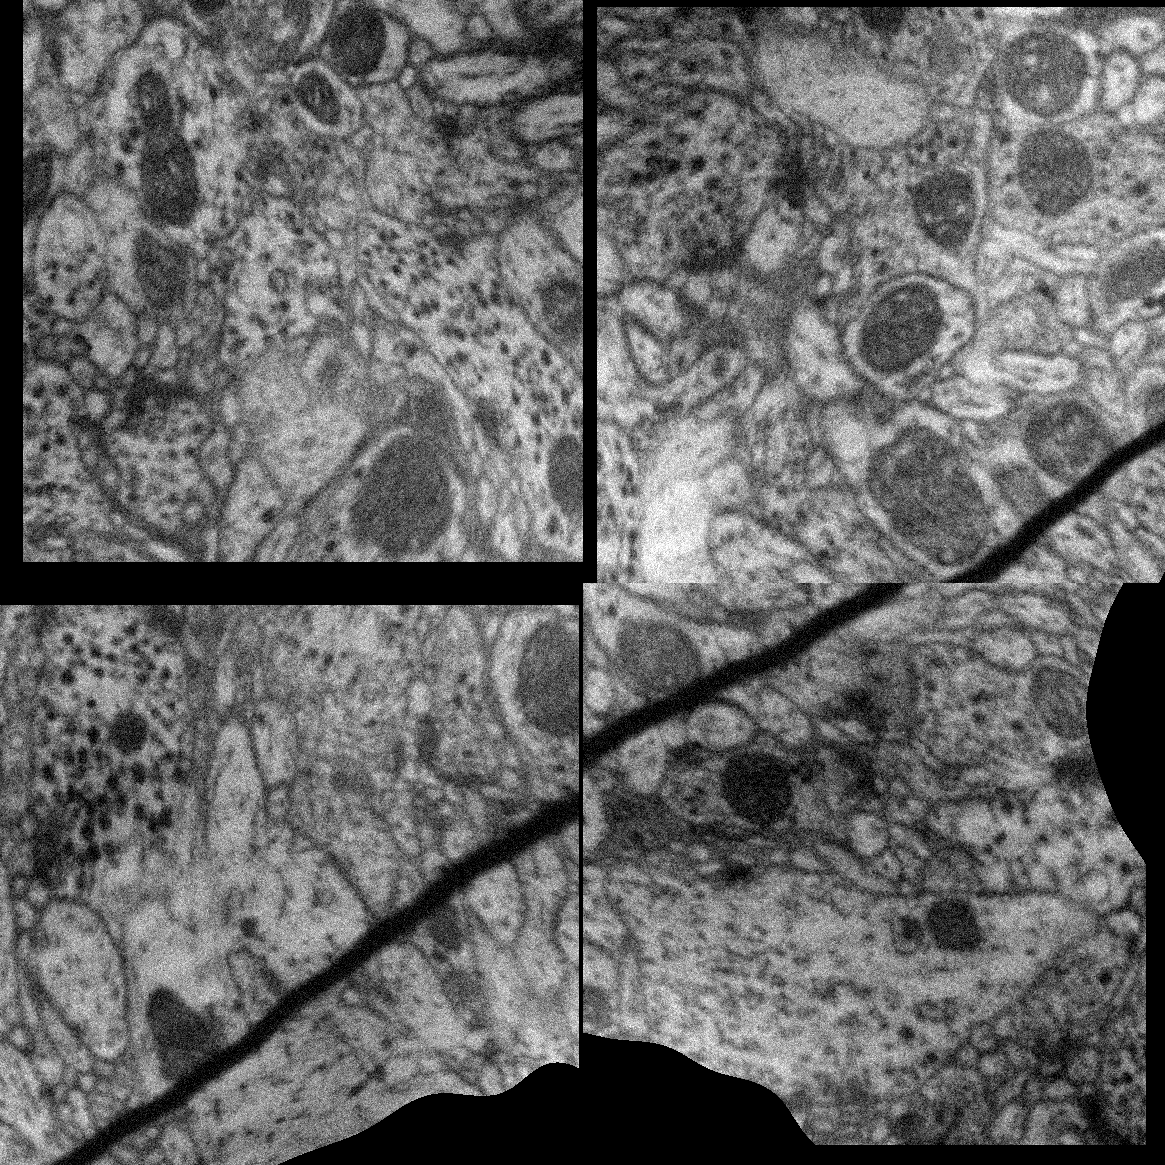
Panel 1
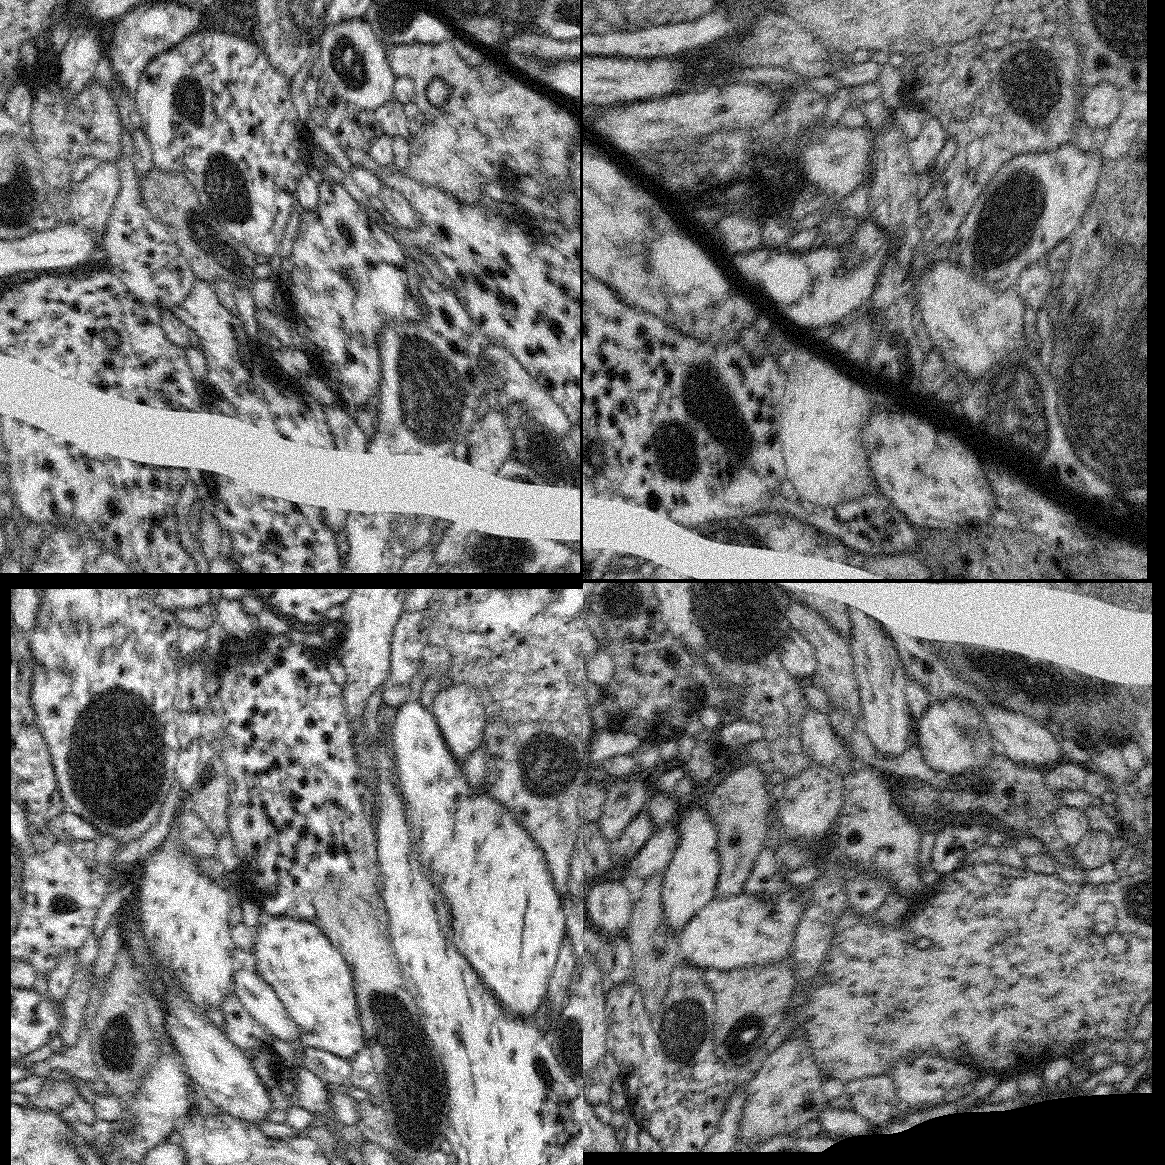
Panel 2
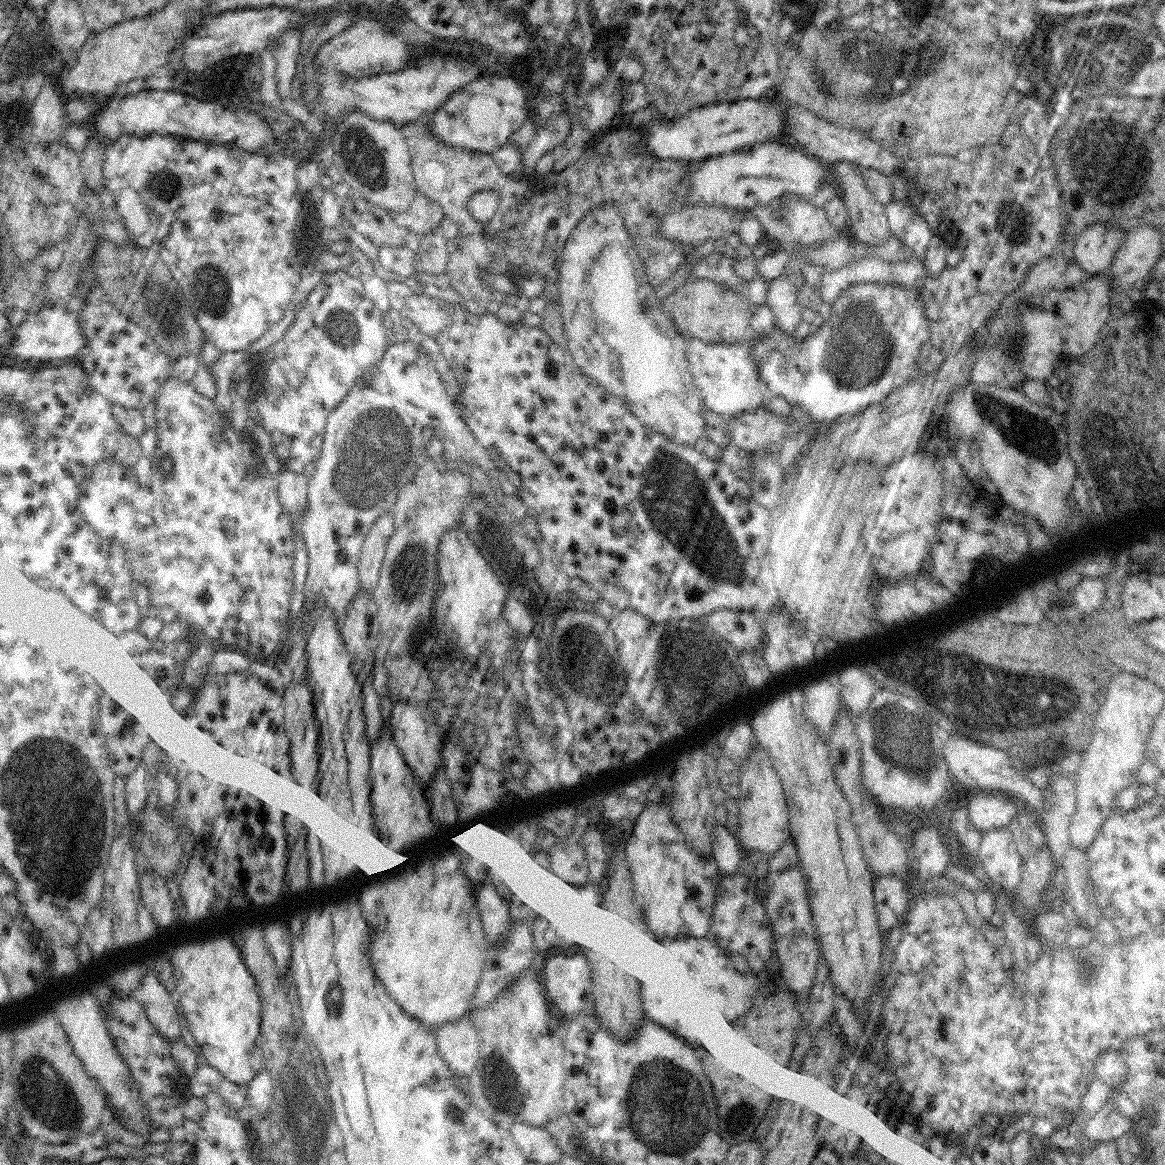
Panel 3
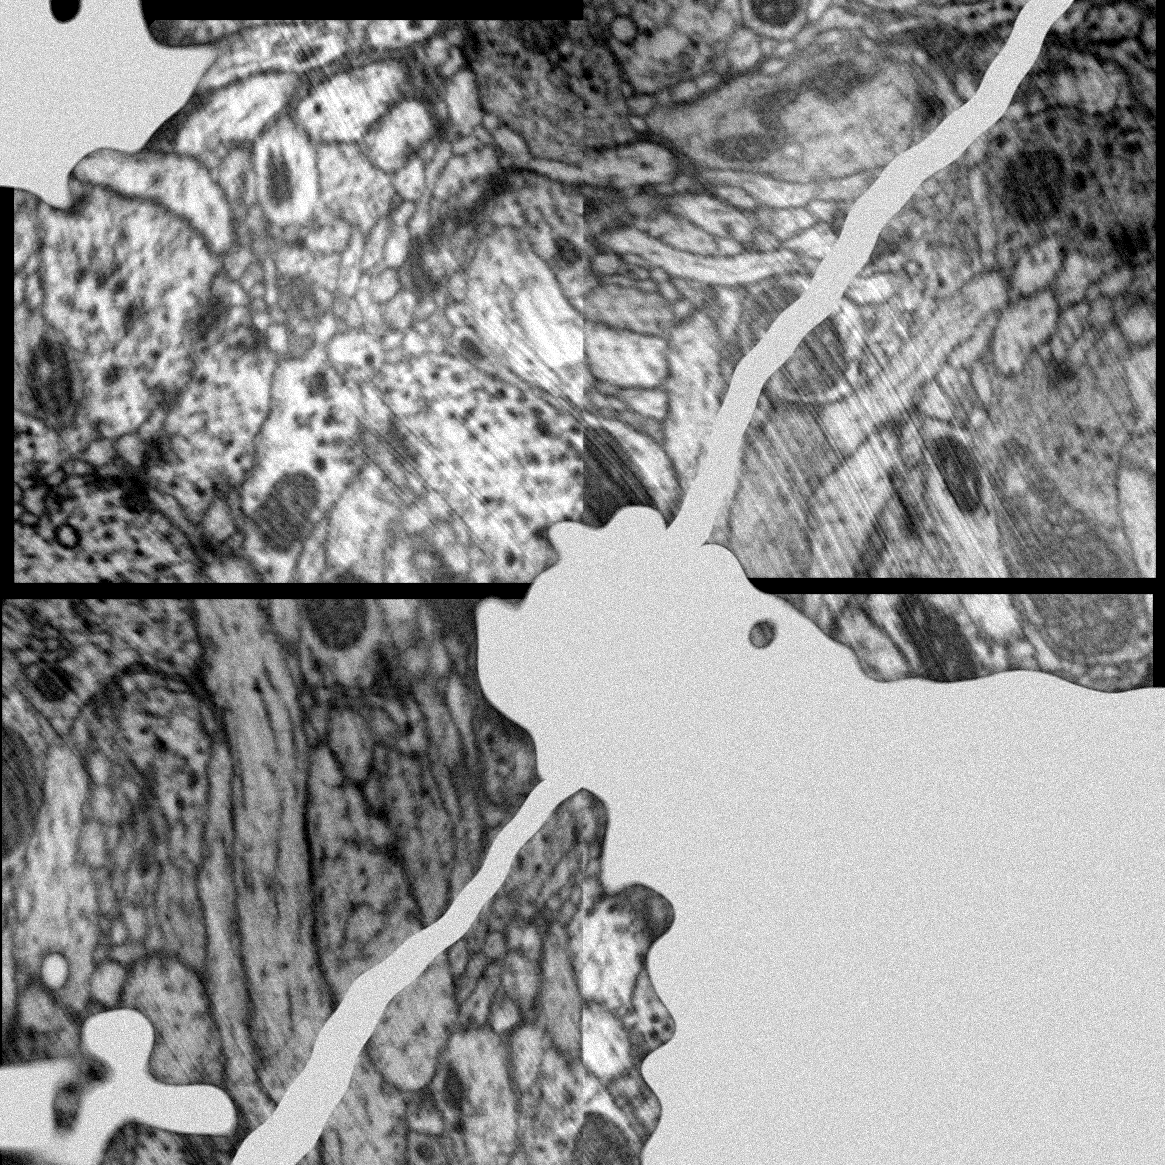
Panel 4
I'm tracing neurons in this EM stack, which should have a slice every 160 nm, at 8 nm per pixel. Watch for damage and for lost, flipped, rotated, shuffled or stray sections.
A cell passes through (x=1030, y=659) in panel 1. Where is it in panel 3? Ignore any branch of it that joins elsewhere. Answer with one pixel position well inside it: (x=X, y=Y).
(x=1122, y=728)

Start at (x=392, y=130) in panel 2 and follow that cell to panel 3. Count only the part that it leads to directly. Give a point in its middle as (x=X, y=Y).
(x=424, y=215)

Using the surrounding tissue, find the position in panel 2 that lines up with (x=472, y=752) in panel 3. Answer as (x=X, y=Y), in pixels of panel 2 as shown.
(x=517, y=690)

